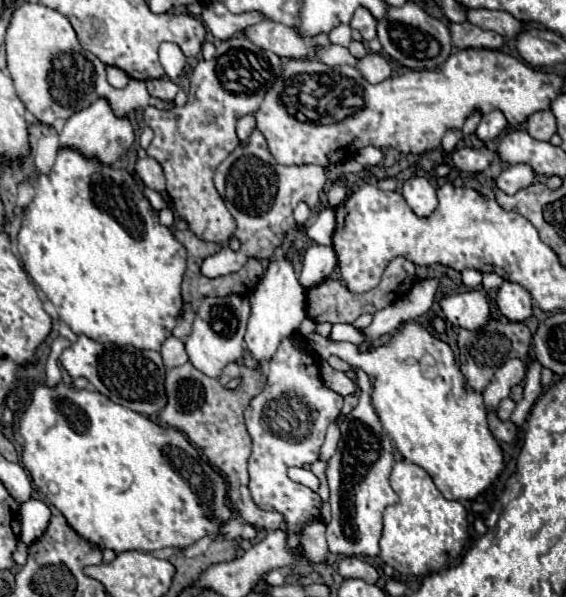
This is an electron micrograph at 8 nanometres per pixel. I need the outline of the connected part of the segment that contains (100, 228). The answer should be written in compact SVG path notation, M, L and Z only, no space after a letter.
M62 147L62 149L58 149L58 155L56 155L56 161L52 165L50 175L38 173L36 177L30 179L30 183L34 187L34 199L24 207L24 213L22 213L22 225L20 225L20 231L18 231L18 237L16 237L18 253L20 253L20 259L24 263L26 273L44 291L44 295L54 303L60 319L76 335L86 335L86 337L90 337L90 339L94 339L98 343L132 345L136 349L160 351L164 339L172 335L172 329L176 327L176 315L182 309L180 285L182 285L182 277L184 277L184 269L186 269L186 249L174 239L174 235L172 235L172 231L168 227L160 225L158 211L148 203L144 193L138 187L134 187L132 175L122 171L122 169L118 169L118 167L104 165L96 157L86 157L74 147Z

